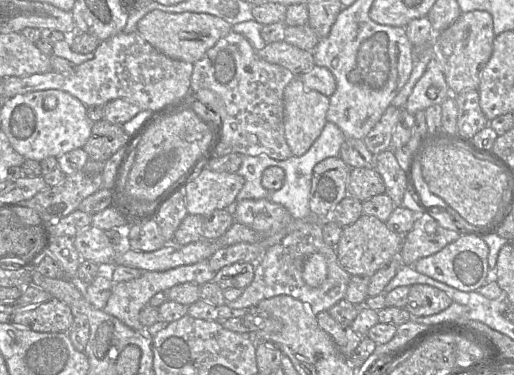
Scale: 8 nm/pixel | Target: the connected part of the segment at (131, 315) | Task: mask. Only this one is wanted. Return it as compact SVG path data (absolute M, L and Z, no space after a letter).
M208 261L183 265L166 271L146 271L140 277L130 281L114 282L111 295L103 311L118 318L126 326L134 330L143 331L144 327L140 323L139 314L156 293L168 291L173 286L182 283L191 282L197 285L203 285L207 282L212 282L215 274L216 272L209 267Z

